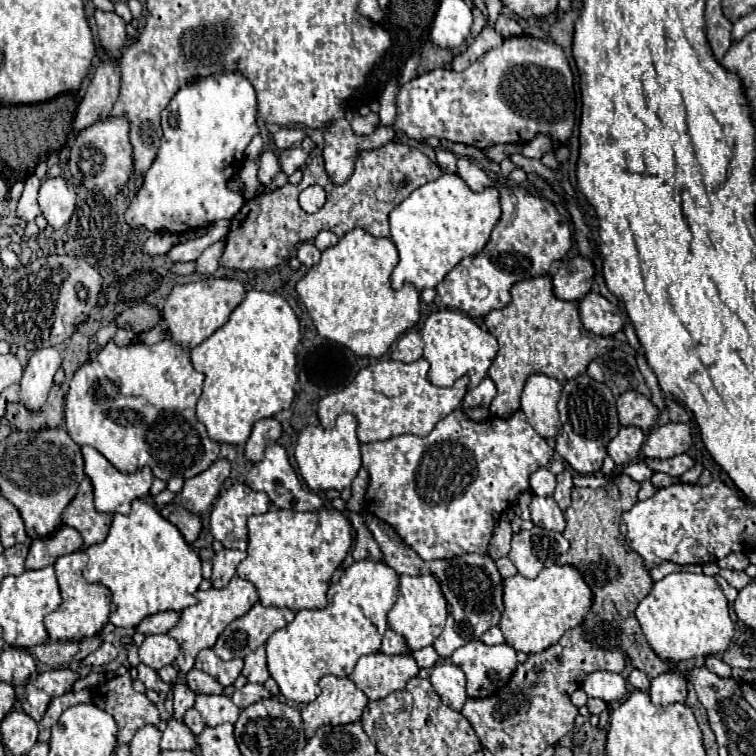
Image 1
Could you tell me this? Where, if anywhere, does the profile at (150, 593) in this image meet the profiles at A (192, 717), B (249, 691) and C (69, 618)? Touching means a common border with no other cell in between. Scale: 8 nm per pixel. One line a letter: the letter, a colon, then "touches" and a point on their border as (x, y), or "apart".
A: apart
B: apart
C: touches (97, 582)

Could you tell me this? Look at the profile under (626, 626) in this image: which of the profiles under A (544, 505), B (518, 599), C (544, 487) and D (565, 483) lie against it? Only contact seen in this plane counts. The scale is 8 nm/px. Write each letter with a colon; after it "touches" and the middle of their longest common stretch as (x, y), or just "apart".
A: touches (564, 520)
B: touches (585, 582)
C: apart
D: touches (570, 498)

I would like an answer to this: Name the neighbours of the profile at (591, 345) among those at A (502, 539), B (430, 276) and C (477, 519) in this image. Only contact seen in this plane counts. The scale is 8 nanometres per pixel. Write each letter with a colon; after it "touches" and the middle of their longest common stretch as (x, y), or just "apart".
A: apart
B: apart
C: touches (507, 417)

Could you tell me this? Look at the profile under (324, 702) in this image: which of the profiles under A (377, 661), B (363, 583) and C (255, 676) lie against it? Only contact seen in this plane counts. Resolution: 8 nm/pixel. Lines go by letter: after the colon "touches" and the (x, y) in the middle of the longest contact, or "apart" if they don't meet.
A: touches (359, 687)
B: touches (319, 685)
C: apart

